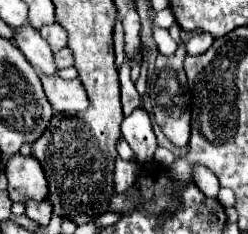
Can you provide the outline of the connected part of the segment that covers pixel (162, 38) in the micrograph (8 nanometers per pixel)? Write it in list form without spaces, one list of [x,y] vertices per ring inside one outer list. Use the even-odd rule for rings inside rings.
[[[154,26],[154,40],[158,44],[160,54],[174,54],[174,40],[168,34],[168,30],[162,30],[162,28]]]

